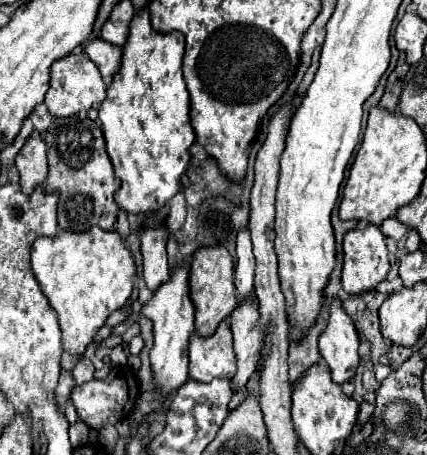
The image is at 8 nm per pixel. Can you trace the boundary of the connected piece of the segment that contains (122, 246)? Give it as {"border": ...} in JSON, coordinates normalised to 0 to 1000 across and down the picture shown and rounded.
{"border":[[[232,497],[204,510],[138,505],[133,519],[96,519],[73,545],[73,589],[124,681],[138,690],[148,760],[171,782],[190,782],[251,695],[279,681],[311,642],[321,585],[293,523]]]}

